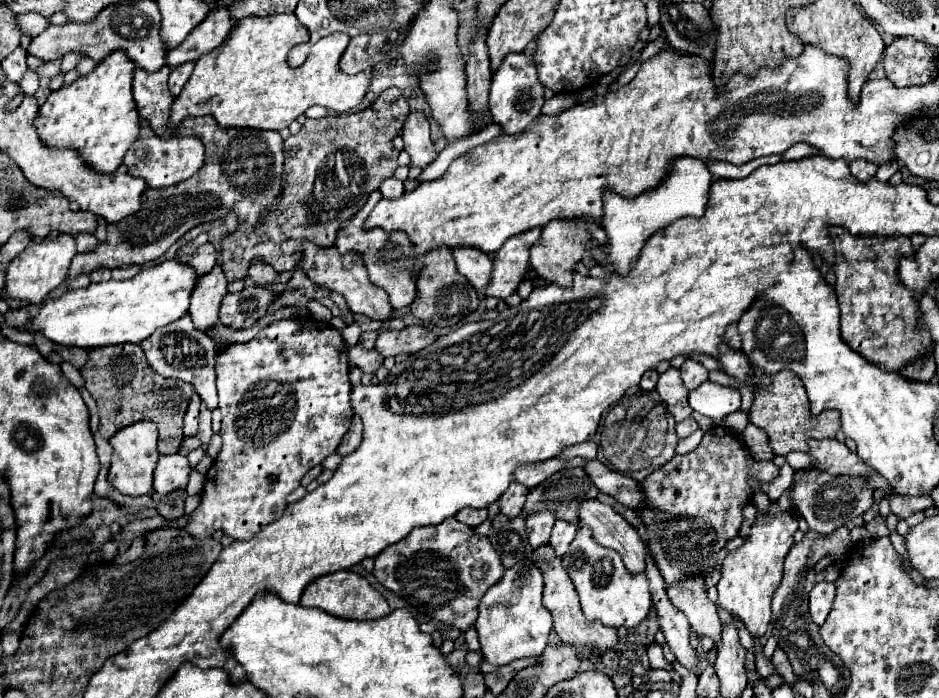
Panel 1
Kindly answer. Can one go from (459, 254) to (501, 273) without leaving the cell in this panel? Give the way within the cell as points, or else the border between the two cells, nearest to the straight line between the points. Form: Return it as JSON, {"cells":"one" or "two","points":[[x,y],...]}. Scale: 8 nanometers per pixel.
{"cells":"two","points":[[487,297],[485,295],[485,287],[488,285],[488,282],[490,281],[492,271],[492,260]]}

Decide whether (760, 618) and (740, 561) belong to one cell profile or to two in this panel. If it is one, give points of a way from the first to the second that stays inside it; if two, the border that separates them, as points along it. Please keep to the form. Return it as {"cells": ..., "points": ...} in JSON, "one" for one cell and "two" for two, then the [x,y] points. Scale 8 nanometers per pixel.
{"cells":"one","points":[[755,603],[740,572]]}

